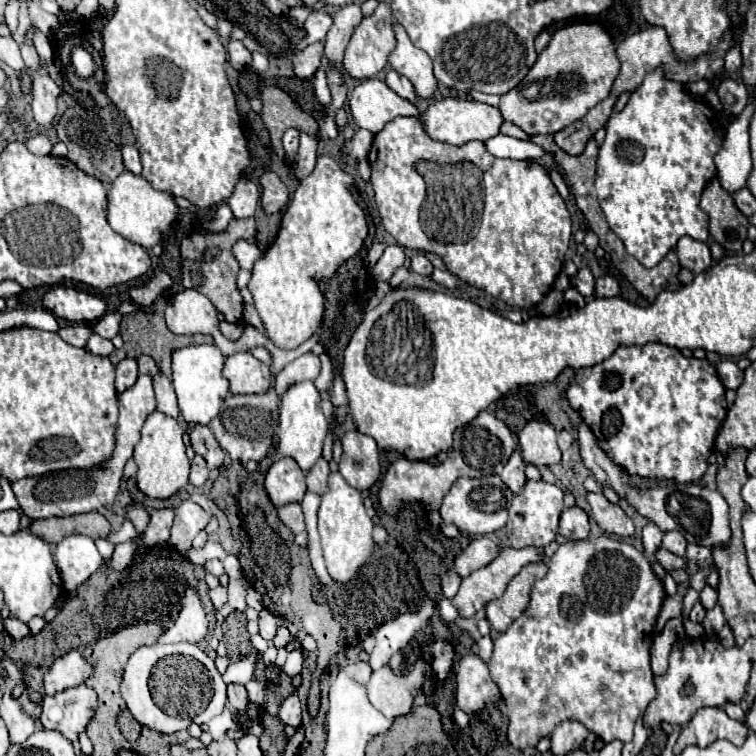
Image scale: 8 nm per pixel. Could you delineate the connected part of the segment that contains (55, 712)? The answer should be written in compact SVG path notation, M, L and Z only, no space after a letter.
M73 687L55 695L47 695L43 699L41 723L45 729L59 731L71 743L77 741L77 735L85 731L95 709L95 693L85 687Z

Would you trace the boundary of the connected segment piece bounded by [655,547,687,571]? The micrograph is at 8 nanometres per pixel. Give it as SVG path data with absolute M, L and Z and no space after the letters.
M663 547L655 553L655 557L657 557L657 561L665 567L665 571L671 571L671 569L687 569L687 559L685 559L685 557L673 555L671 551L667 551L667 549L663 549Z

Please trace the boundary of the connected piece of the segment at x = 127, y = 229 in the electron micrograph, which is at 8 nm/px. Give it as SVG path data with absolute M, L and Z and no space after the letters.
M123 171L115 183L111 183L109 189L109 225L123 237L131 239L133 243L139 243L143 249L153 249L157 243L163 241L163 237L173 229L173 225L179 221L181 209L175 203L175 199L163 191L153 189L153 185L133 175L131 171Z

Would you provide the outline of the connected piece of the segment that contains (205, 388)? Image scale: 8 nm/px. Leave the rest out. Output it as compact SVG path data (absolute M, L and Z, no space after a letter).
M215 343L203 345L189 345L173 351L173 387L179 399L179 409L183 419L189 425L207 425L221 409L223 399L229 391L227 379L221 375L225 365L225 355L219 351Z

